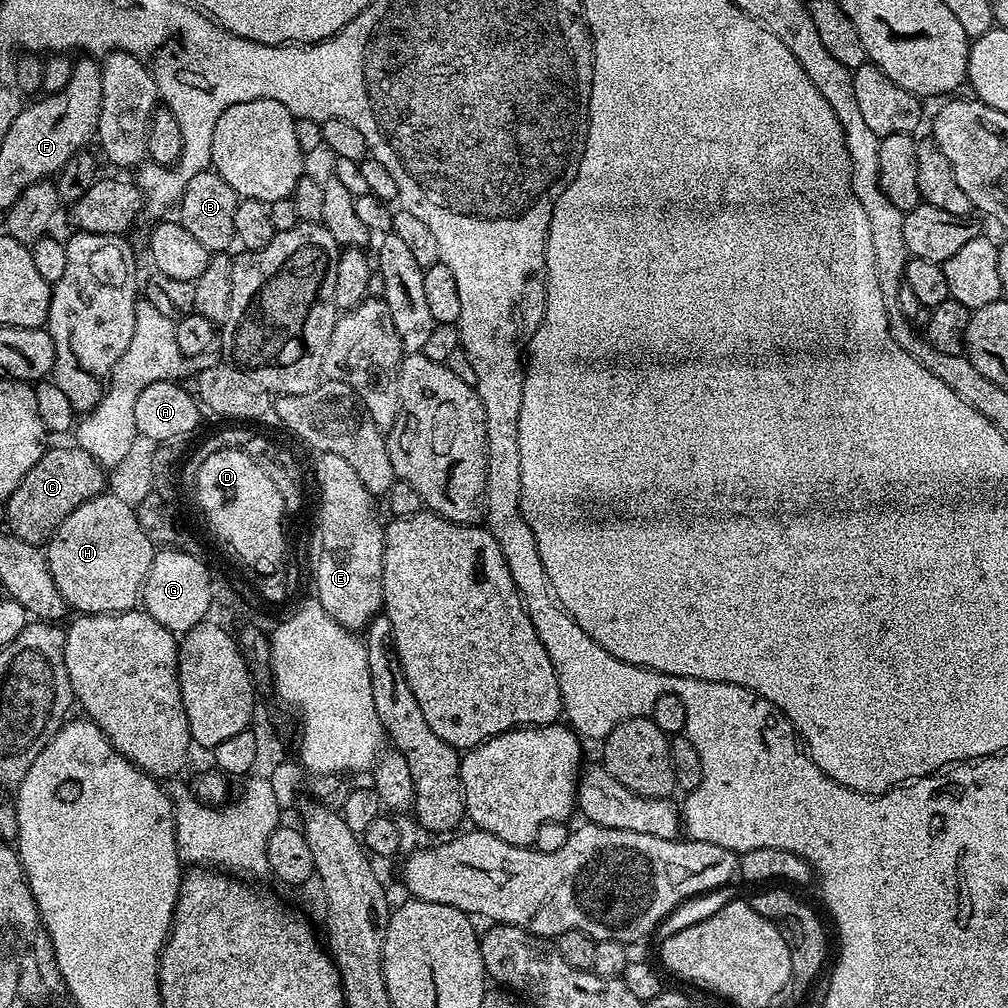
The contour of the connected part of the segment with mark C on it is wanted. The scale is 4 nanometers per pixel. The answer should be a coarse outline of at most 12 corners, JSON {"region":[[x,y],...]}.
{"region":[[78,446],[49,447],[6,501],[6,528],[47,545],[106,469]]}

